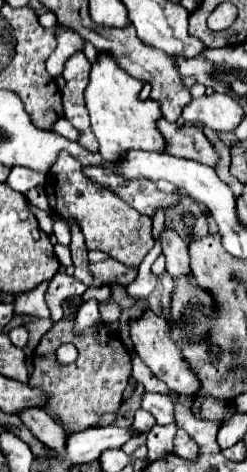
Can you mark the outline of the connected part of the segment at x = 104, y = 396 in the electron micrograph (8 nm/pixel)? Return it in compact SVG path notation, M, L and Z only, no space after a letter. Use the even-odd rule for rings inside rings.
M68 297L66 301L70 303L72 319L62 319L56 323L34 349L34 373L30 377L30 387L40 387L42 391L50 393L50 399L44 407L46 413L60 417L66 429L82 431L94 427L100 415L118 411L122 393L132 375L132 357L124 349L120 335L116 335L106 323L96 323L82 333L72 333L74 317L82 305L82 297ZM64 343L72 343L78 349L78 359L70 365L56 361L56 349Z

